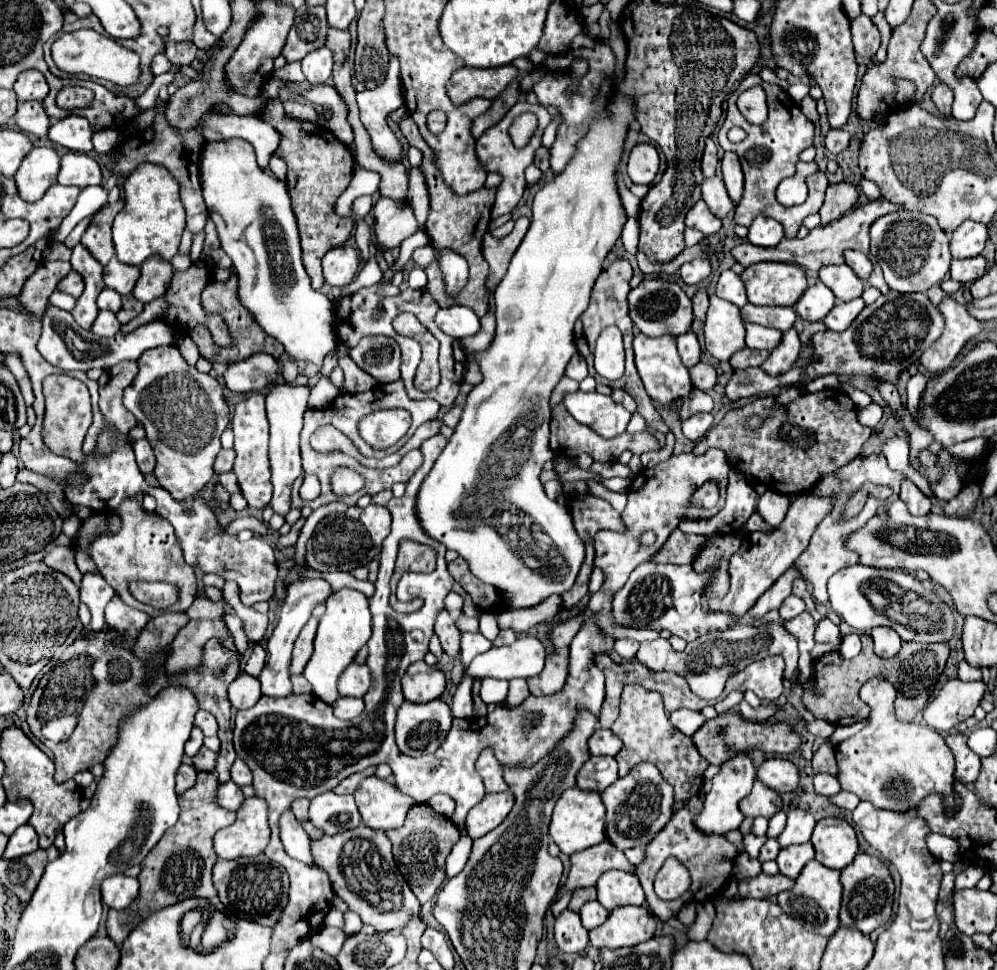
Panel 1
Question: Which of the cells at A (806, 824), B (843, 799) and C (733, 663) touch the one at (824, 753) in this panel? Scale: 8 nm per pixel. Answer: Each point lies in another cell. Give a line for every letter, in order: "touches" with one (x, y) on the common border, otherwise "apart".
A: apart
B: apart
C: apart

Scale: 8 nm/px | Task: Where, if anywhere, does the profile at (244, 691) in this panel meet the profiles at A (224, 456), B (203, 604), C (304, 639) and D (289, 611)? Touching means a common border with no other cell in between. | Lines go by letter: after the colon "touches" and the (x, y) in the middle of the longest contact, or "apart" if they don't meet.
A: apart
B: apart
C: apart
D: touches (259, 686)

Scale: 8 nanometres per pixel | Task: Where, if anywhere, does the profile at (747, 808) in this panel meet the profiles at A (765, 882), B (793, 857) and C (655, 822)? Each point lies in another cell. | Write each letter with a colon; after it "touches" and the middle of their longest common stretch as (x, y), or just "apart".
A: apart
B: apart
C: apart

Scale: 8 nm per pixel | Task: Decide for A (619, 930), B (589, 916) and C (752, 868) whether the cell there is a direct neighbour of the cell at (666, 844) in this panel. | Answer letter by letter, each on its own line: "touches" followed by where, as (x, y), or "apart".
A: touches (652, 912)
B: apart
C: touches (734, 863)

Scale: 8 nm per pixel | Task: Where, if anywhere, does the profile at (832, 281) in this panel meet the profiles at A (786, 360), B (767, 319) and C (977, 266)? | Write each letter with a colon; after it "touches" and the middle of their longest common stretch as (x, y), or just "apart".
A: apart
B: apart
C: apart

